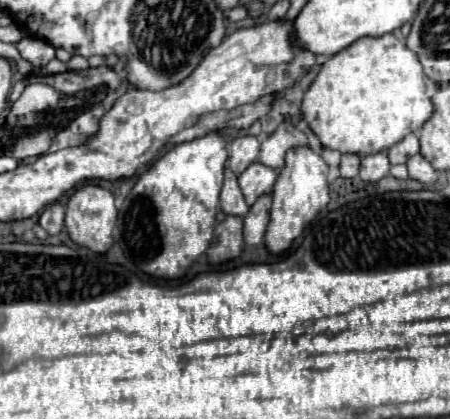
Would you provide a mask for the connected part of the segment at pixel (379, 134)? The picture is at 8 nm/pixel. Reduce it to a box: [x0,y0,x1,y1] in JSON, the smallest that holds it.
[302,33,434,155]

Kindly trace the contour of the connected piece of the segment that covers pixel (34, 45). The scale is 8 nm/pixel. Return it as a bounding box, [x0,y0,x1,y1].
[16,37,54,69]

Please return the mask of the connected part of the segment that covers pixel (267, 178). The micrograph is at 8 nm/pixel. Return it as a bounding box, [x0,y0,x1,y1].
[238,163,276,205]

